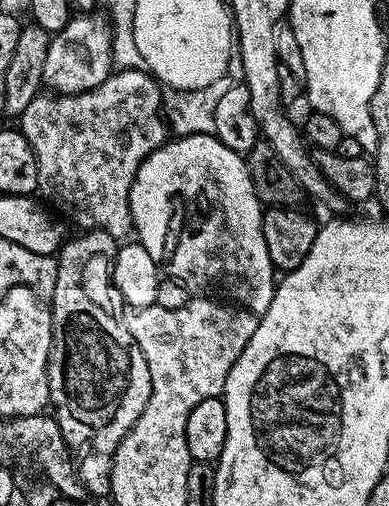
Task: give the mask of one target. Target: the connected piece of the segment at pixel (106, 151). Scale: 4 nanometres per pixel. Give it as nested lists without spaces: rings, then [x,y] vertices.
[[[128,69],[120,74],[112,73],[96,89],[79,95],[39,93],[30,102],[28,109],[22,111],[20,130],[28,145],[32,145],[36,153],[38,191],[41,198],[47,204],[55,203],[78,226],[78,229],[103,231],[116,241],[125,240],[132,231],[130,222],[132,181],[142,162],[168,139],[167,124],[159,114],[162,110],[163,88],[153,76],[135,69]]]

